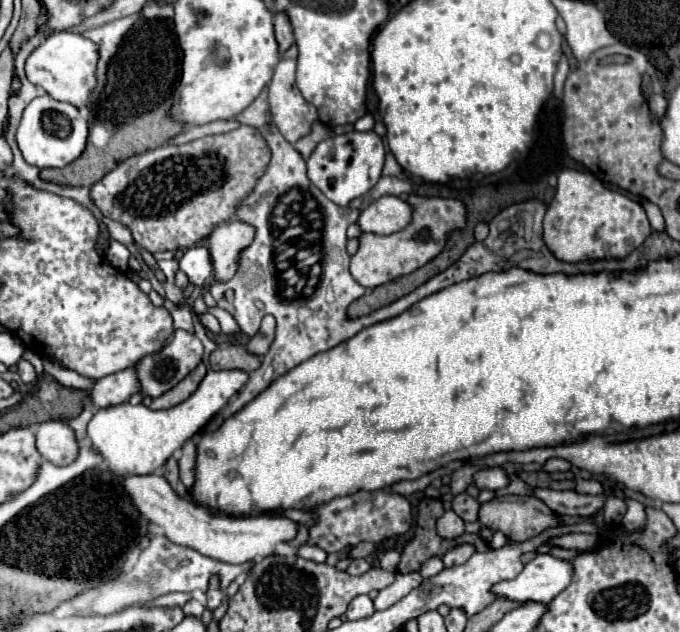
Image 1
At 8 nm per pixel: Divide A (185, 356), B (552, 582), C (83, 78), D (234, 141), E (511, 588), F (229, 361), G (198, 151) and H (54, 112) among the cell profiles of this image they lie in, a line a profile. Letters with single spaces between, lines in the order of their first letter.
A
B E
C
D G
F
H

